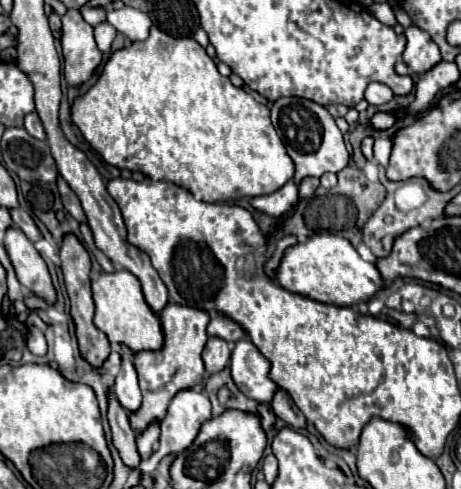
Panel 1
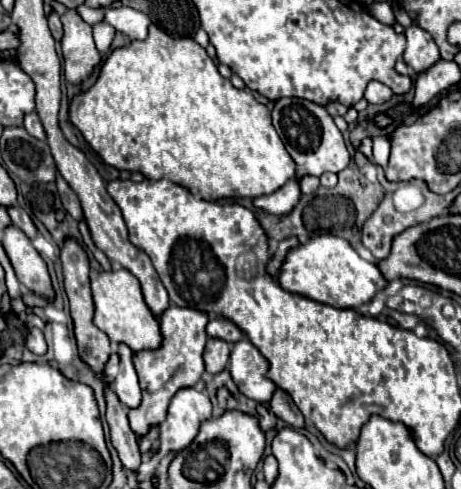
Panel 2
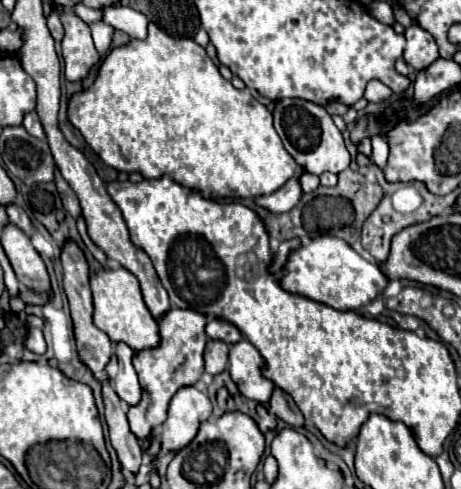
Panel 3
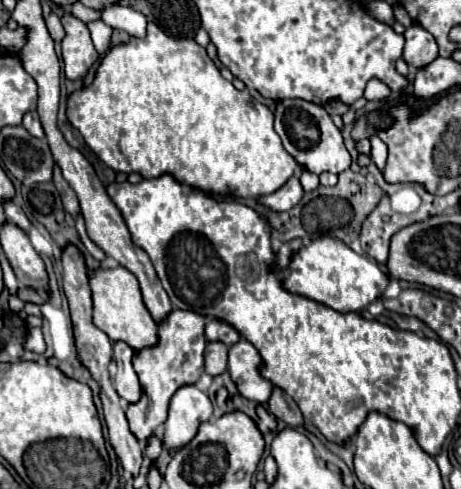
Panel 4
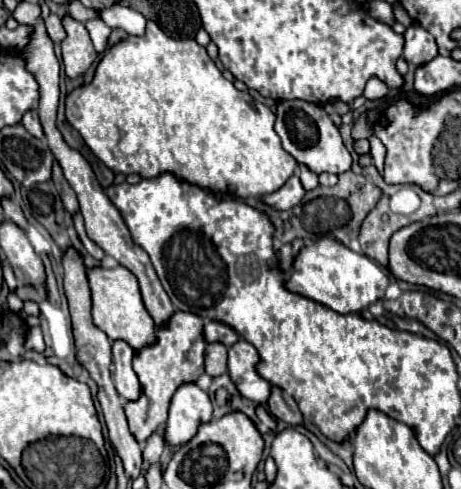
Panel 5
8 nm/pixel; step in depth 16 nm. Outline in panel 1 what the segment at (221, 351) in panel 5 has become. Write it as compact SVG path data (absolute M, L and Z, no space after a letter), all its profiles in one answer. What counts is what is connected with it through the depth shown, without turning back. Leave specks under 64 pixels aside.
M210 336L208 342L206 342L206 346L204 346L202 360L204 360L204 366L206 366L206 372L208 374L220 372L230 362L228 342L226 340L220 340L216 336Z

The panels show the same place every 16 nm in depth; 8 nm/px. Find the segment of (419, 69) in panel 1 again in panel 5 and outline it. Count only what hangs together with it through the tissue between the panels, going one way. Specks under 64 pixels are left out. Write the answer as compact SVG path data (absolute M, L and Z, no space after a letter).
M412 24L404 32L406 46L404 46L404 60L412 66L424 66L430 60L438 56L438 48L434 42L434 36L426 30L420 28L420 24Z

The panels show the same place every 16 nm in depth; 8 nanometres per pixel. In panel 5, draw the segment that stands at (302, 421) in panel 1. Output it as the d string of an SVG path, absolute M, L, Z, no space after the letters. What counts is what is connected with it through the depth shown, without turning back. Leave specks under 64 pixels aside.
M278 386L272 388L270 400L268 400L268 412L272 416L276 416L278 420L284 420L290 426L302 424L302 414L300 414L294 398L288 396L284 390L280 390Z

